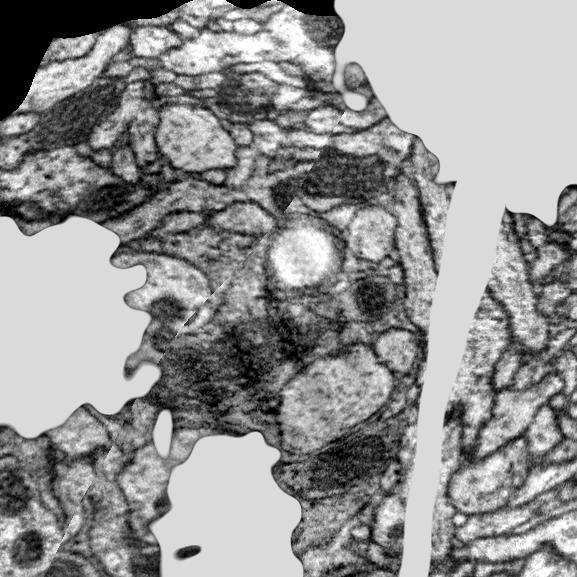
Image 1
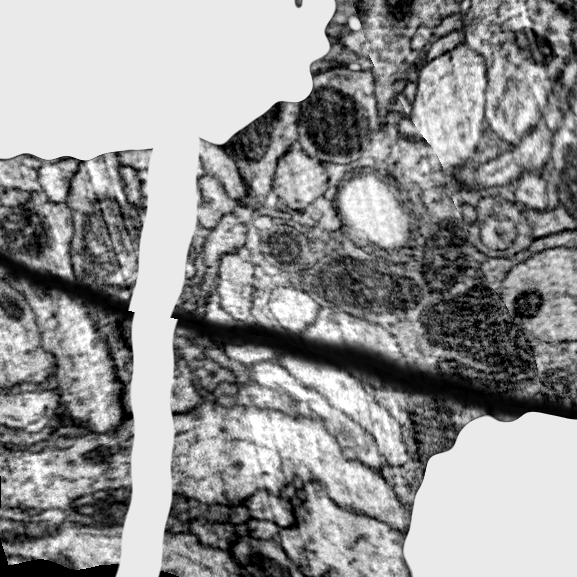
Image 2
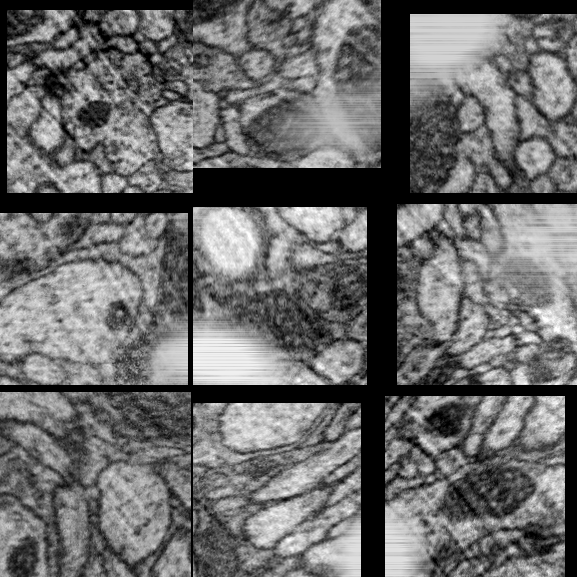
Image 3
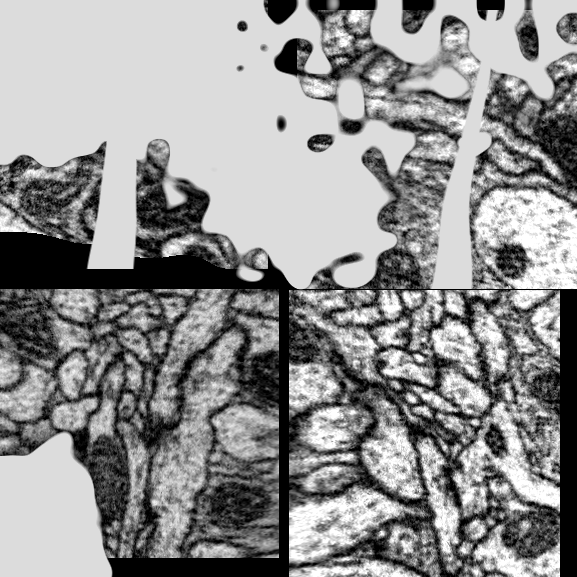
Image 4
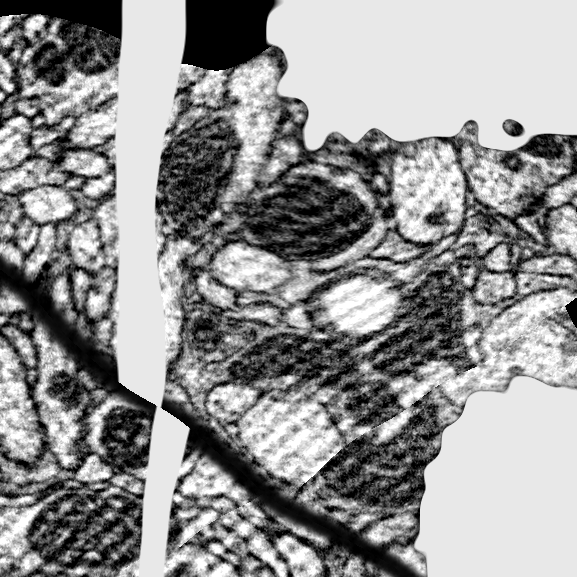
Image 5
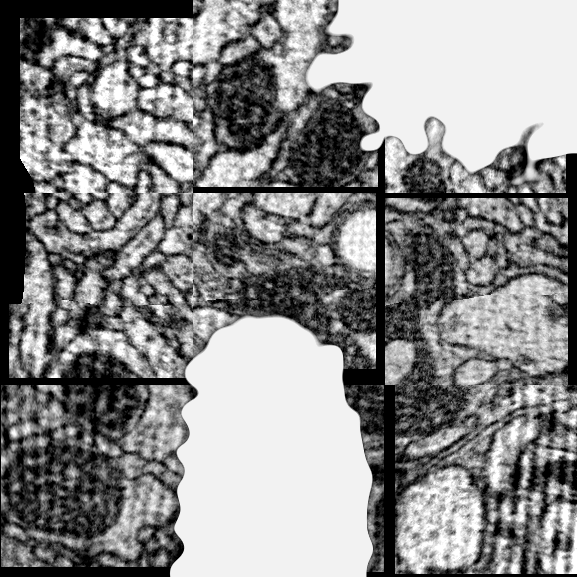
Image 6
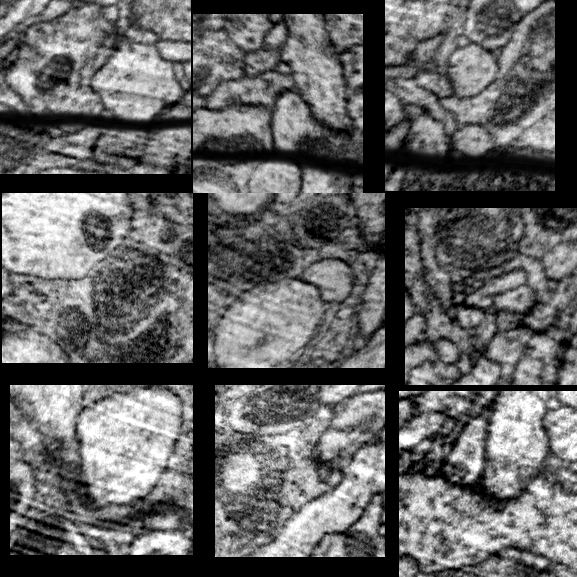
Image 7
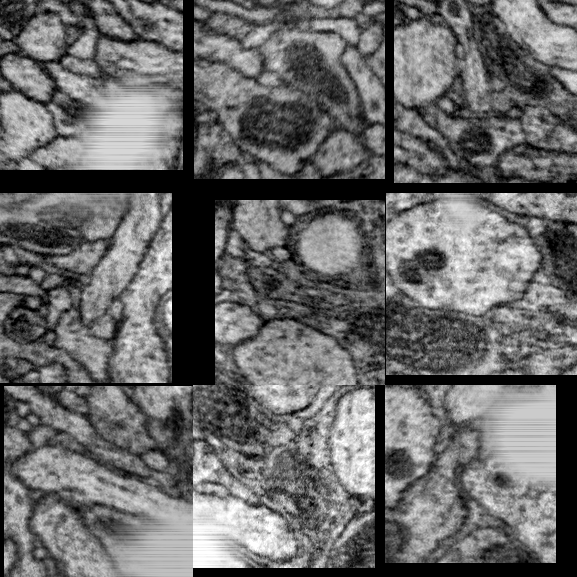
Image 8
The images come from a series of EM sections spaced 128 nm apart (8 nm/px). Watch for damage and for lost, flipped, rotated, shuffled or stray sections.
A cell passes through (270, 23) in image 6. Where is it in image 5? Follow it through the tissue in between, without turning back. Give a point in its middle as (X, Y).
(209, 90)

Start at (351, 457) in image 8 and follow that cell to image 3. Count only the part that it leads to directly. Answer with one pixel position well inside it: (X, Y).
(134, 507)

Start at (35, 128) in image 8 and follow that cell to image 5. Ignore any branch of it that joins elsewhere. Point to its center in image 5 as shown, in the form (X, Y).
(44, 204)

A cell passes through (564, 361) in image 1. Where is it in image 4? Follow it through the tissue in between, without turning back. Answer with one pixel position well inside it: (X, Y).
(389, 299)

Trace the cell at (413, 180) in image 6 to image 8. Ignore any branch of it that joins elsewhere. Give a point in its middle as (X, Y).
(420, 61)

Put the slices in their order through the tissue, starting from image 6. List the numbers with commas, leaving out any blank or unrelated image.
6, 5, 3, 2, 7, 4, 1, 8

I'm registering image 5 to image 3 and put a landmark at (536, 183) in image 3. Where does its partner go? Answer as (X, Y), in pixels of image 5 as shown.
(28, 220)

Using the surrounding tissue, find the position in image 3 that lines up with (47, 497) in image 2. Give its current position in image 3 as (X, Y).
(557, 529)

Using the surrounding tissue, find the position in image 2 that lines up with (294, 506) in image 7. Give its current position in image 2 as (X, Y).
(395, 478)

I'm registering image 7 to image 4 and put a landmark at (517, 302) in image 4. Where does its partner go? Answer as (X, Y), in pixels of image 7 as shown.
(345, 288)

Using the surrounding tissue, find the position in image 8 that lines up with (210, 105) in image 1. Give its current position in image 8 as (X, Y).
(398, 26)

